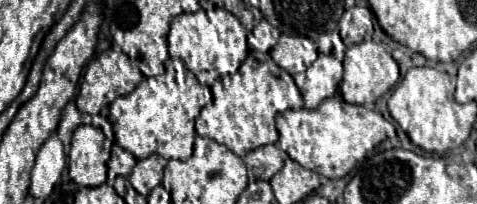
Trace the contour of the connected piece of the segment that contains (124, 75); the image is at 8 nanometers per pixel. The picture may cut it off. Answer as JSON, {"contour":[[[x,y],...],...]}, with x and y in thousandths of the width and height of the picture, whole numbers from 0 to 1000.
{"contour":[[[222,245],[184,314],[184,333],[176,353],[176,392],[172,392],[164,471],[159,471],[159,520],[172,559],[210,559],[214,529],[235,510],[243,480],[273,461],[298,392],[302,392],[302,363],[260,255]]]}

